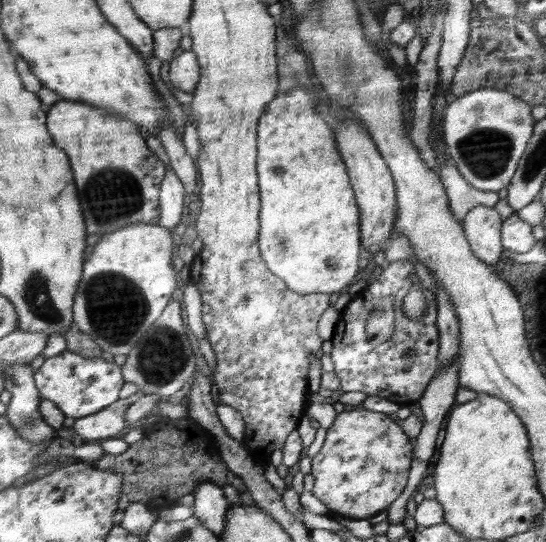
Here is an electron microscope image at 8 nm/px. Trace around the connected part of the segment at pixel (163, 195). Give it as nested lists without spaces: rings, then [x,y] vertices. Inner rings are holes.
[[[173,168],[167,169],[167,177],[164,178],[162,192],[159,194],[159,207],[162,209],[162,217],[159,225],[169,230],[180,228],[180,217],[185,210],[183,197],[185,189],[183,183],[173,172]]]

